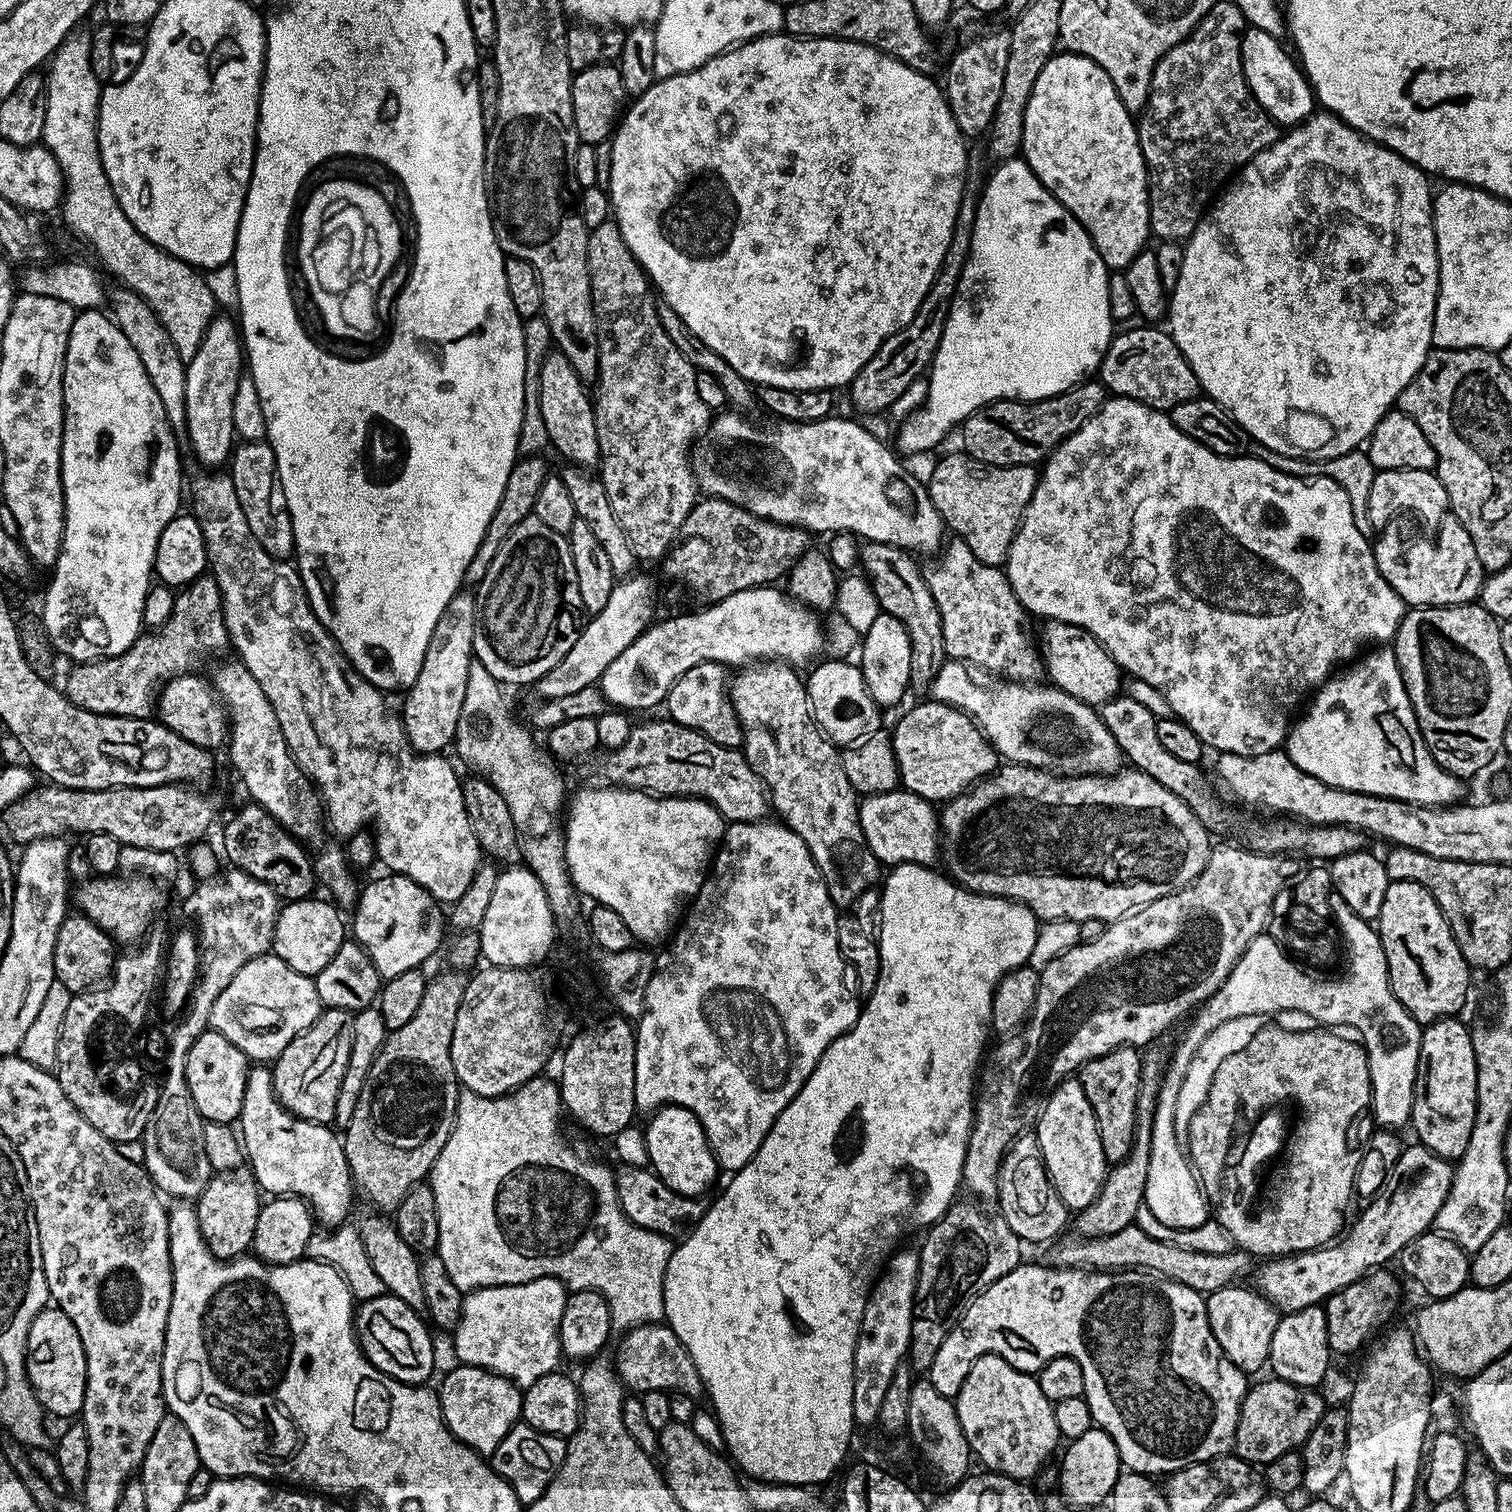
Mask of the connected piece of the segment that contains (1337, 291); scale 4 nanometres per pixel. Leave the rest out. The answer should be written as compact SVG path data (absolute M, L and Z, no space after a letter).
M1320 110L1309 116L1303 124L1289 127L1281 135L1280 139L1275 140L1266 150L1262 150L1254 159L1249 160L1240 169L1235 179L1219 193L1215 203L1200 217L1195 230L1192 231L1191 236L1188 237L1184 244L1182 274L1178 274L1178 282L1170 289L1166 328L1172 340L1178 346L1178 350L1184 355L1186 362L1194 370L1203 395L1209 400L1218 402L1225 410L1231 412L1233 418L1244 427L1244 431L1248 433L1255 443L1266 446L1270 451L1277 452L1283 456L1294 456L1305 460L1329 460L1347 452L1355 452L1371 436L1374 426L1378 426L1378 422L1382 417L1395 405L1397 398L1402 394L1402 390L1415 378L1418 370L1426 362L1429 352L1434 347L1432 343L1432 327L1434 326L1434 314L1436 313L1436 295L1440 289L1440 263L1438 262L1438 250L1436 249L1436 235L1432 225L1434 192L1433 189L1428 189L1428 180L1429 177L1417 164L1412 164L1406 158L1402 158L1398 153L1390 150L1384 144L1376 144L1374 141L1368 140L1362 133L1355 132L1349 124L1342 122L1338 116Z

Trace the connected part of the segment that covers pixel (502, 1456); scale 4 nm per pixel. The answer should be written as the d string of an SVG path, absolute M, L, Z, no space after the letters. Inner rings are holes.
M517 1422L508 1431L506 1438L502 1438L502 1442L498 1442L496 1449L491 1452L490 1463L493 1470L514 1490L521 1505L527 1506L542 1498L550 1482L554 1482L566 1458L567 1449L568 1445L561 1437L539 1432L528 1424Z

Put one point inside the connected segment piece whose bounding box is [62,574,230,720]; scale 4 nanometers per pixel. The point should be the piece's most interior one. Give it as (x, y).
(121, 685)

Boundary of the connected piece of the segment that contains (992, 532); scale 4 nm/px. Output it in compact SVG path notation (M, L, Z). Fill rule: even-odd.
M944 456L936 464L926 487L938 514L957 537L970 546L974 558L987 564L1003 565L1008 558L1012 539L1020 528L1026 506L1036 490L1038 472L1033 465L1015 464L998 467L983 464L973 456Z

